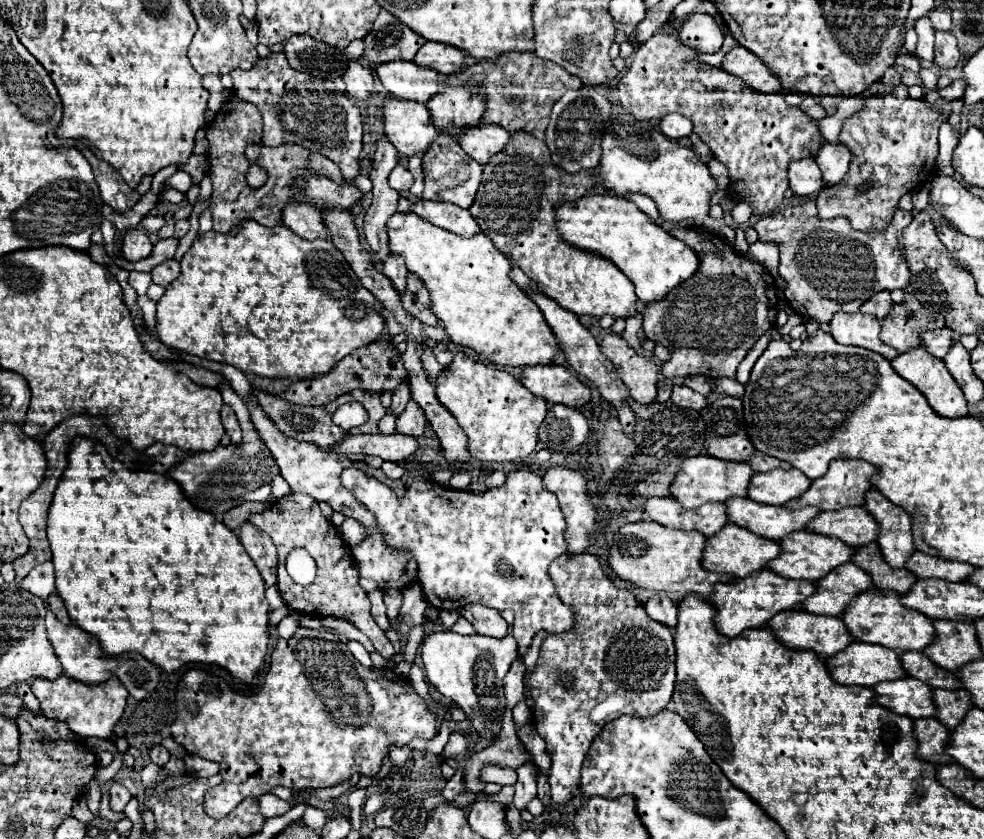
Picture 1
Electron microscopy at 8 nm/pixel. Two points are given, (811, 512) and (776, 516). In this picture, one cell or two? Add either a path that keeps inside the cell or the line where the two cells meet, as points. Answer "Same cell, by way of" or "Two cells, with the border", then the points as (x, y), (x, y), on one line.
Same cell, by way of (792, 525)

